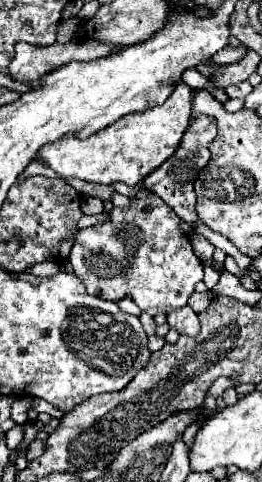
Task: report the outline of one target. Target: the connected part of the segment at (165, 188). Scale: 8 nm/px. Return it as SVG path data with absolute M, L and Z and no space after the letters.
M197 116L197 118L193 118L187 132L185 132L185 136L183 136L183 142L177 148L177 152L143 180L145 188L151 190L153 194L157 194L163 202L167 202L173 208L173 212L183 222L187 222L193 230L197 228L197 222L199 222L197 212L195 212L197 198L195 198L195 192L193 192L193 182L195 182L199 170L205 168L209 158L211 158L209 144L215 138L215 132L217 132L217 122L215 122L213 116Z

